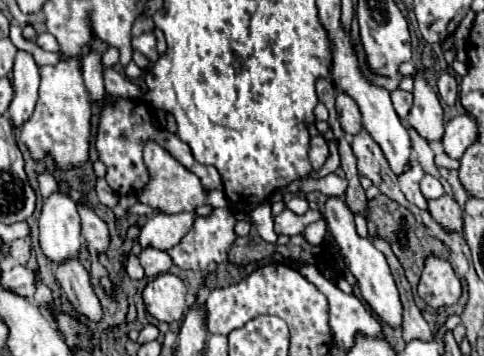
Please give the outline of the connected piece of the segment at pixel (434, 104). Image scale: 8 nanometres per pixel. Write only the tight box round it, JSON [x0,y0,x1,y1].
[408,74,444,144]

